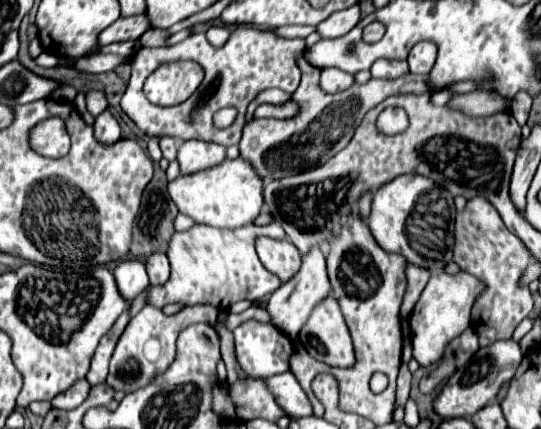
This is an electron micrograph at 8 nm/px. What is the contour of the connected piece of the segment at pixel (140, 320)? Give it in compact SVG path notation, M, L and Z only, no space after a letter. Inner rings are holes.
M209 304L195 305L183 308L179 314L173 316L165 316L159 308L155 306L145 306L125 328L125 332L121 334L117 348L111 356L111 364L109 364L109 376L107 376L107 384L113 386L113 390L123 390L125 394L139 390L143 386L147 386L157 374L163 374L175 360L177 348L175 348L175 340L177 340L177 332L183 330L187 324L207 323L212 326L215 324L219 315L219 309Z

